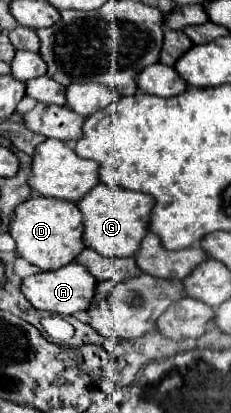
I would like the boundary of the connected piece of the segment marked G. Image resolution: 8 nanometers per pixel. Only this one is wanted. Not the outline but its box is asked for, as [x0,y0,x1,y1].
[78,182,152,258]

